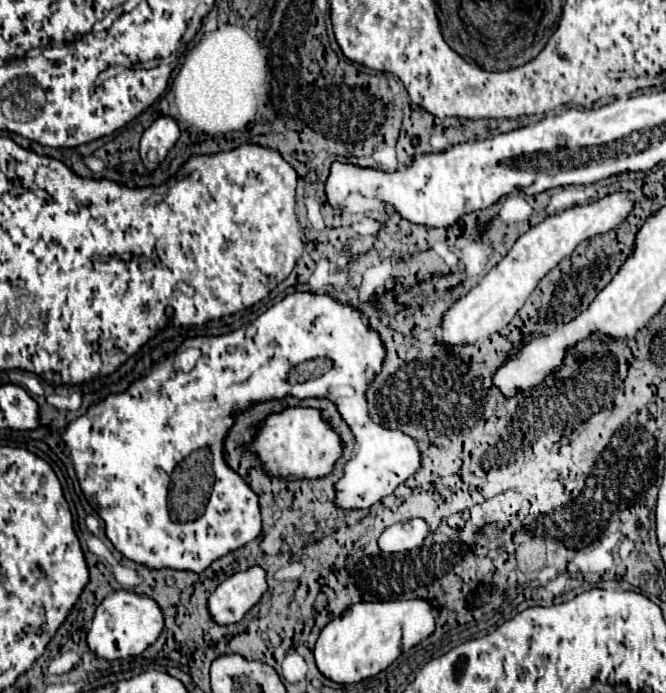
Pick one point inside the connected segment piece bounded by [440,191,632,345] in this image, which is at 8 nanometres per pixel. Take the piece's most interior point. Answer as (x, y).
(497, 298)

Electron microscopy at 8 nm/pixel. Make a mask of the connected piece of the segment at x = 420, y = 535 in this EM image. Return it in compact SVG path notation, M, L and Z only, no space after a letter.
M410 519L404 523L390 525L378 539L378 547L384 553L400 553L416 549L428 535L428 525L424 519Z

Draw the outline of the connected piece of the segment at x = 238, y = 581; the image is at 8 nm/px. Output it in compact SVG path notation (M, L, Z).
M256 565L248 571L234 573L220 583L208 599L208 611L214 623L238 623L260 601L266 591L266 573Z

